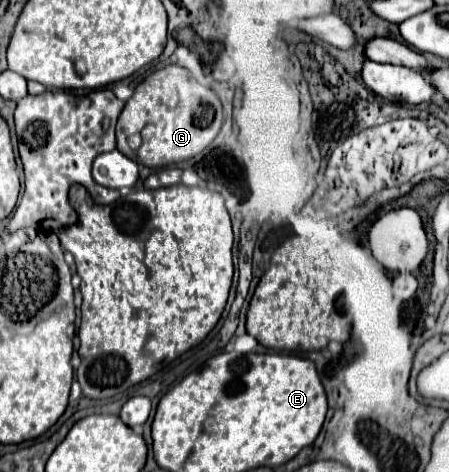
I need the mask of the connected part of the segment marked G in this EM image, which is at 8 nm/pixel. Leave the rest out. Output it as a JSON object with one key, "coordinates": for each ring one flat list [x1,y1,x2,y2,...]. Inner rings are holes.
{"coordinates":[[173,64,149,74,127,100,117,122,117,150,137,164,163,168,203,152,221,124,223,108,217,94,199,84,187,68]]}

